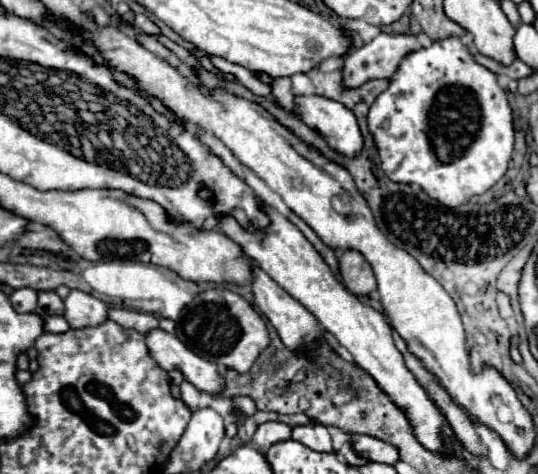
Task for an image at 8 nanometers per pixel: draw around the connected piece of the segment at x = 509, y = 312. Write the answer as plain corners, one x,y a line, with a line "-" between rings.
499,292
497,296
497,304
499,304
499,312
503,318
511,318
513,316
513,308
511,308
511,300
505,292

